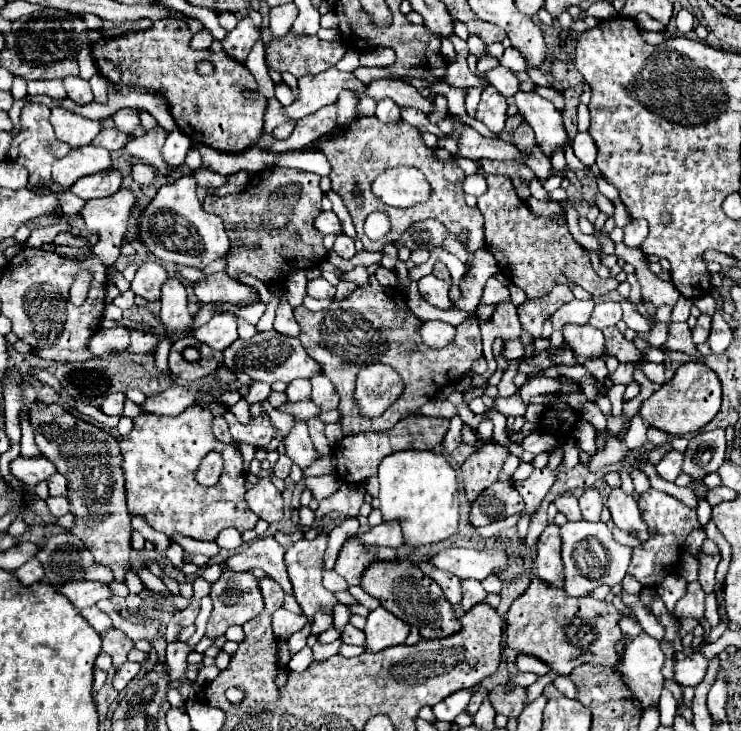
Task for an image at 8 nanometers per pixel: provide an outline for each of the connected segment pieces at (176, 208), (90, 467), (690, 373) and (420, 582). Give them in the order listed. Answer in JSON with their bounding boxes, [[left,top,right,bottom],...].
[[140,172,230,270],[28,402,130,580],[640,360,722,436],[360,560,460,640]]

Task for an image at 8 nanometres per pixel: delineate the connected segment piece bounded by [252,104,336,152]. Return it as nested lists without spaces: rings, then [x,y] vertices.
[[[330,104],[330,106],[324,106],[320,112],[314,112],[312,116],[300,118],[290,138],[278,140],[271,133],[264,133],[264,136],[258,139],[252,147],[258,146],[258,148],[274,150],[274,152],[286,152],[292,148],[302,148],[314,142],[316,138],[328,134],[334,128],[336,128],[336,106]]]

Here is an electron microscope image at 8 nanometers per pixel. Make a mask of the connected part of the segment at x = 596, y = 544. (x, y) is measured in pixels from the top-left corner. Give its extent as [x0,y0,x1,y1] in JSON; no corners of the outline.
[560,518,634,596]

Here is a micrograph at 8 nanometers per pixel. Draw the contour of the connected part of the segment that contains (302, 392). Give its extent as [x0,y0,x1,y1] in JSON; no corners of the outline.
[284,380,310,404]

